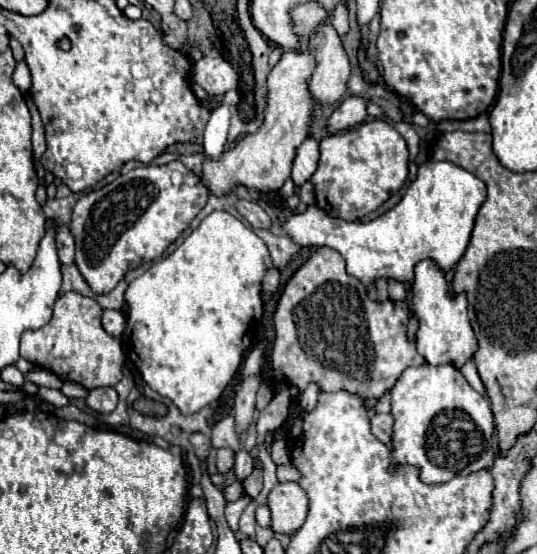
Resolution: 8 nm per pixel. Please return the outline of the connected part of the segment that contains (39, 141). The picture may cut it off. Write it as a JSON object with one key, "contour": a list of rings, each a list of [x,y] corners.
{"contour":[[[25,95],[25,101],[27,101],[27,107],[31,111],[31,125],[33,125],[33,155],[35,159],[41,159],[43,151],[45,151],[45,131],[43,131],[43,125],[41,125],[41,119],[39,119],[39,113],[37,113],[37,107],[33,103],[33,99],[29,95]]]}

